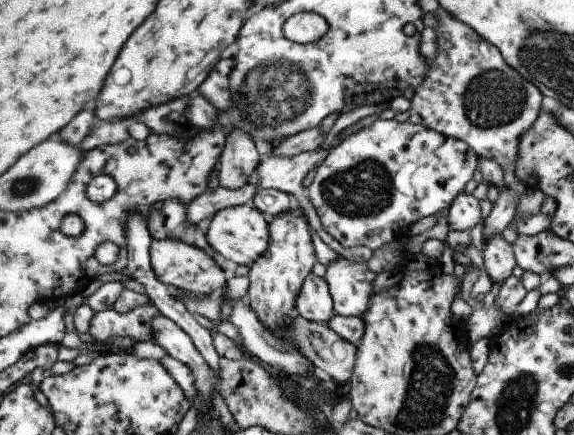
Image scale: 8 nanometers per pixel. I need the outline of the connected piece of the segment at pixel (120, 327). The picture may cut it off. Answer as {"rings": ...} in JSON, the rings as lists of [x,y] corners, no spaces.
{"rings":[[[152,301],[127,314],[118,313],[114,309],[97,312],[91,319],[88,339],[100,341],[103,344],[115,337],[129,337],[136,342],[153,340],[155,330],[152,329],[152,321],[158,314],[161,313]]]}

